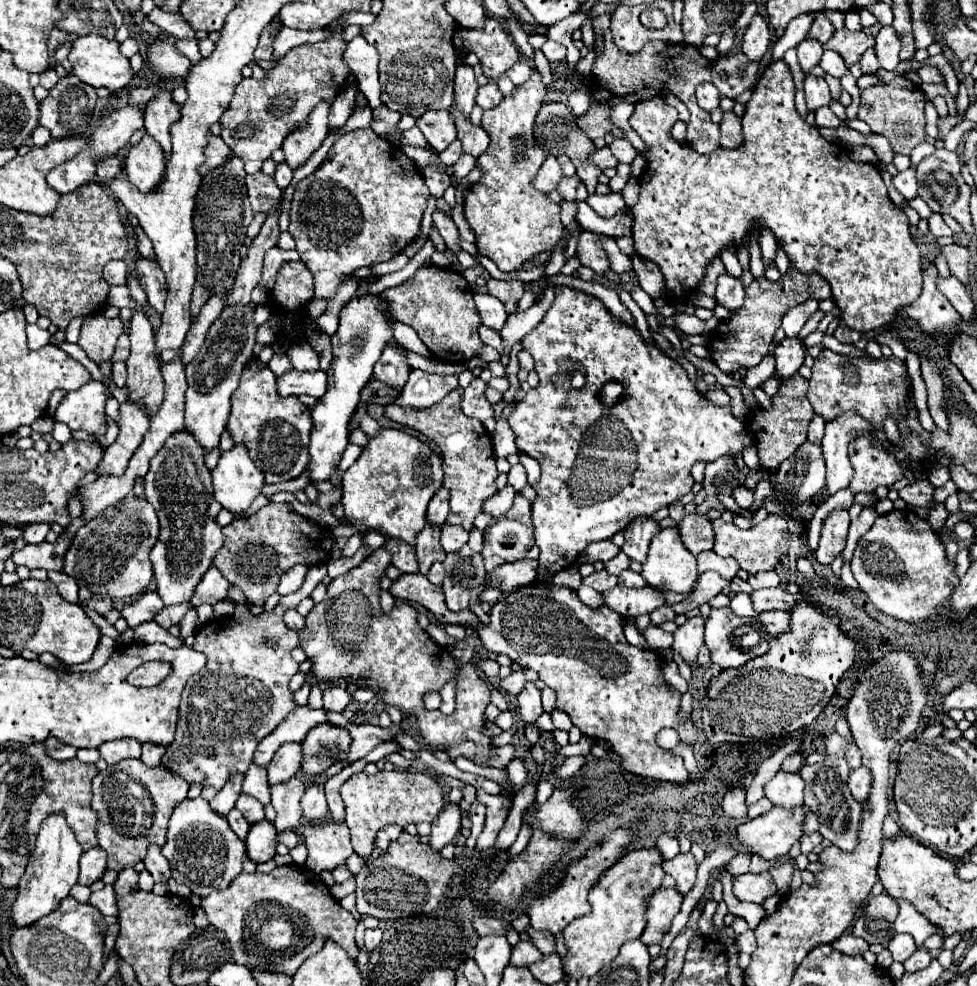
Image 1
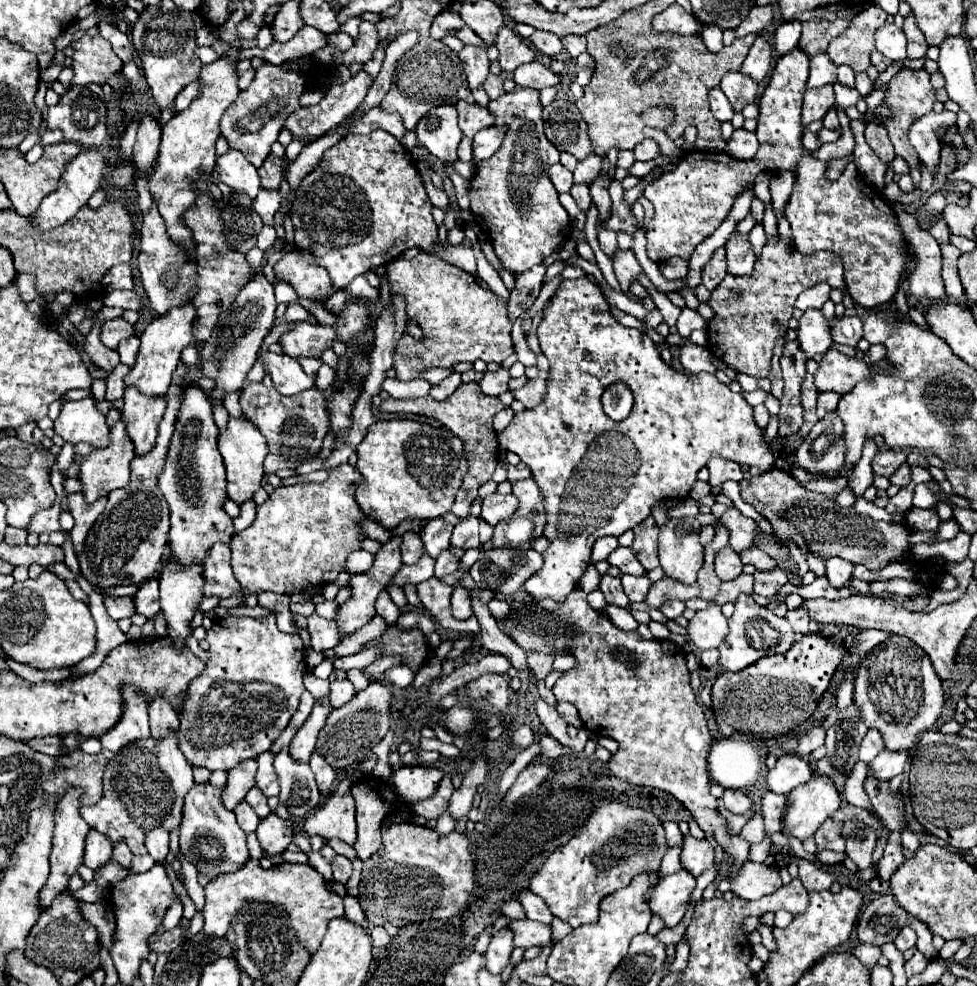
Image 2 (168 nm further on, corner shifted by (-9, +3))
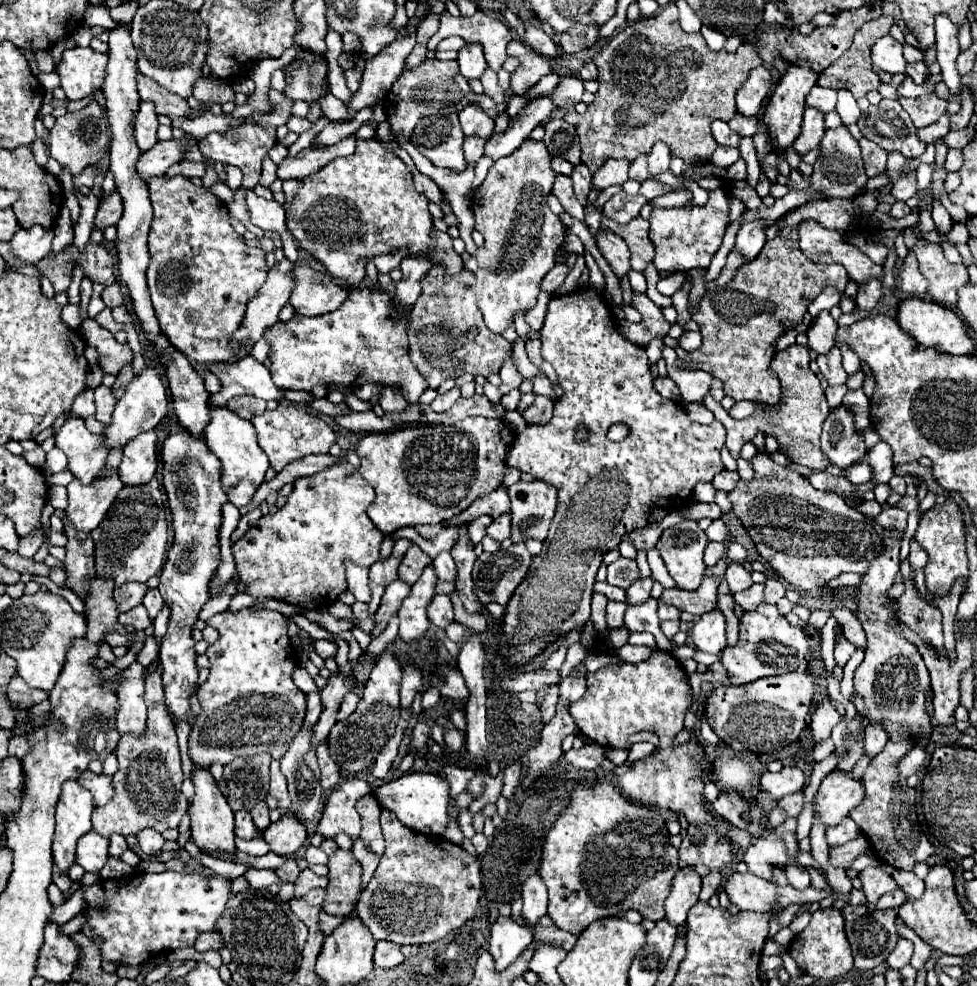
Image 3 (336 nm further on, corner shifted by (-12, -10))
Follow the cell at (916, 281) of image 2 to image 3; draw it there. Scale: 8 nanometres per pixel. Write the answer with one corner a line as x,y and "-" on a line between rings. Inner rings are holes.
912,252
902,262
900,284
896,280
896,288
900,288
910,296
922,296
922,298
926,296
926,278
922,278
922,274
918,272
918,260
914,258

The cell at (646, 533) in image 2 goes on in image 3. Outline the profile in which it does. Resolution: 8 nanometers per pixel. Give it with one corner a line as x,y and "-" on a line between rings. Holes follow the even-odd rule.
640,578
636,580
632,586
626,588
626,604
634,606
634,604
644,604
650,598
650,590
652,590
654,580
650,578

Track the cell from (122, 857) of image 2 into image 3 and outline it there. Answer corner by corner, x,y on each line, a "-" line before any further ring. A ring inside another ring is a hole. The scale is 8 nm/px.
112,834
108,840
110,840
110,854
112,854
114,858
120,858
120,854
126,850
126,840
124,840
124,836

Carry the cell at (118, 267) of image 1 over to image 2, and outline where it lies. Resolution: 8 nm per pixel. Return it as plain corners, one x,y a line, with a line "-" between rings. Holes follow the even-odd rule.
119,263
107,271
107,277
103,277
103,283
107,289
133,289
133,269
129,263

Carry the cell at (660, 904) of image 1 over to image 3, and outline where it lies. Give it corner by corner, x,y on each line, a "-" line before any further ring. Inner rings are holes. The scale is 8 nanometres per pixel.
680,866
672,882
672,892
664,902
668,922
674,926
684,924
688,910
698,902
698,894
700,874
694,870
694,866

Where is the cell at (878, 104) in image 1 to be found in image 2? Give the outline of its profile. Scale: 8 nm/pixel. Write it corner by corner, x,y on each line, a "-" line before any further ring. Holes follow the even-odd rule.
903,69
903,71
895,73
893,79
889,81
889,89
885,93
883,105
887,105
893,111
893,115
883,121
883,127
889,131
889,139
891,139
896,156
903,157
910,169
918,164
919,158
908,138
909,127
915,123
915,119
923,117
925,113
929,113
933,109
933,101
935,101
935,89
929,83
929,73
925,69
921,69
921,71

